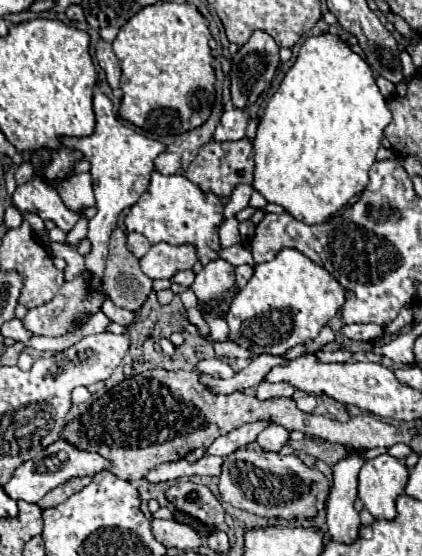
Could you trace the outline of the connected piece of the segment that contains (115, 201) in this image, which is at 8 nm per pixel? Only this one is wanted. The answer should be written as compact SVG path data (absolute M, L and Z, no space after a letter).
M96 90L94 94L94 114L96 114L96 130L88 138L64 138L64 144L76 148L84 154L84 158L92 164L90 174L94 178L94 194L98 214L90 218L88 240L92 242L92 252L86 256L86 270L92 278L92 288L100 290L100 276L104 274L104 262L108 256L108 238L118 224L118 216L122 210L130 208L140 200L140 196L148 190L150 174L156 170L154 160L158 154L166 150L166 146L158 140L146 138L144 134L126 126L112 110L112 102L106 94Z

